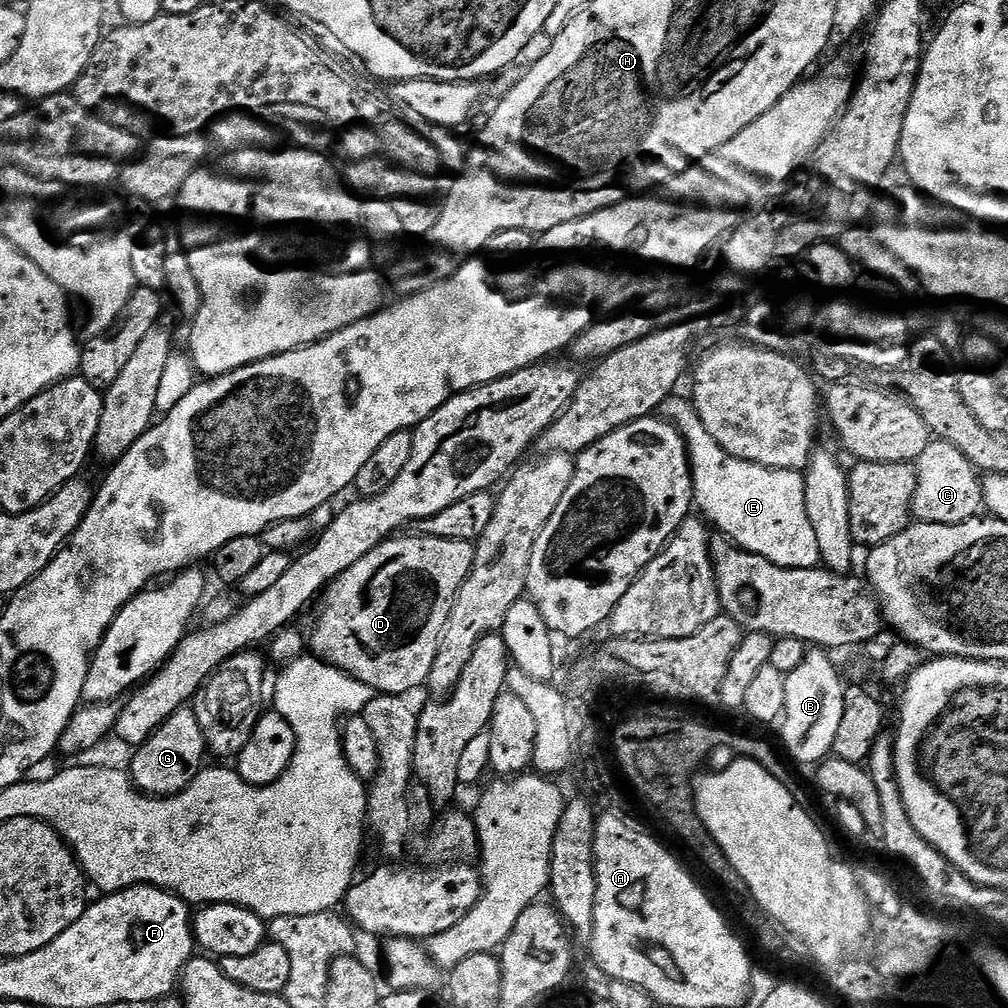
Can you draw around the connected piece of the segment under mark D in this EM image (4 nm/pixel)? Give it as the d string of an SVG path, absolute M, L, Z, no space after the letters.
M396 534L383 540L366 554L366 558L358 558L350 570L328 585L322 596L324 605L320 608L316 629L312 636L310 632L311 655L342 670L347 676L358 678L358 682L366 682L373 693L389 696L404 696L427 685L430 666L434 666L450 610L458 590L472 572L476 553L475 547L464 540L404 535Z

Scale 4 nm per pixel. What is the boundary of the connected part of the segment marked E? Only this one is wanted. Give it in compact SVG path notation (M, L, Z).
M680 394L669 396L662 409L663 419L675 426L682 434L688 446L688 463L692 465L692 495L699 515L709 525L716 524L715 531L733 540L739 548L750 554L758 554L770 562L783 568L814 568L821 563L818 550L818 538L810 526L810 517L806 514L806 494L804 493L804 477L796 470L767 468L754 462L739 460L728 456L714 438L710 438L710 430L702 426L702 418L698 418L696 407L691 399L680 397Z

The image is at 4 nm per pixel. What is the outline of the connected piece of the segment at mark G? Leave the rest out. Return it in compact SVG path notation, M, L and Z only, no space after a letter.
M185 706L174 710L174 714L170 714L170 718L166 718L166 722L158 726L158 730L154 730L152 737L133 752L136 753L132 756L130 775L132 783L141 792L163 798L177 796L179 792L186 790L186 786L190 786L190 782L194 782L196 775L201 772L205 763L204 756L206 757L204 735L195 707Z

